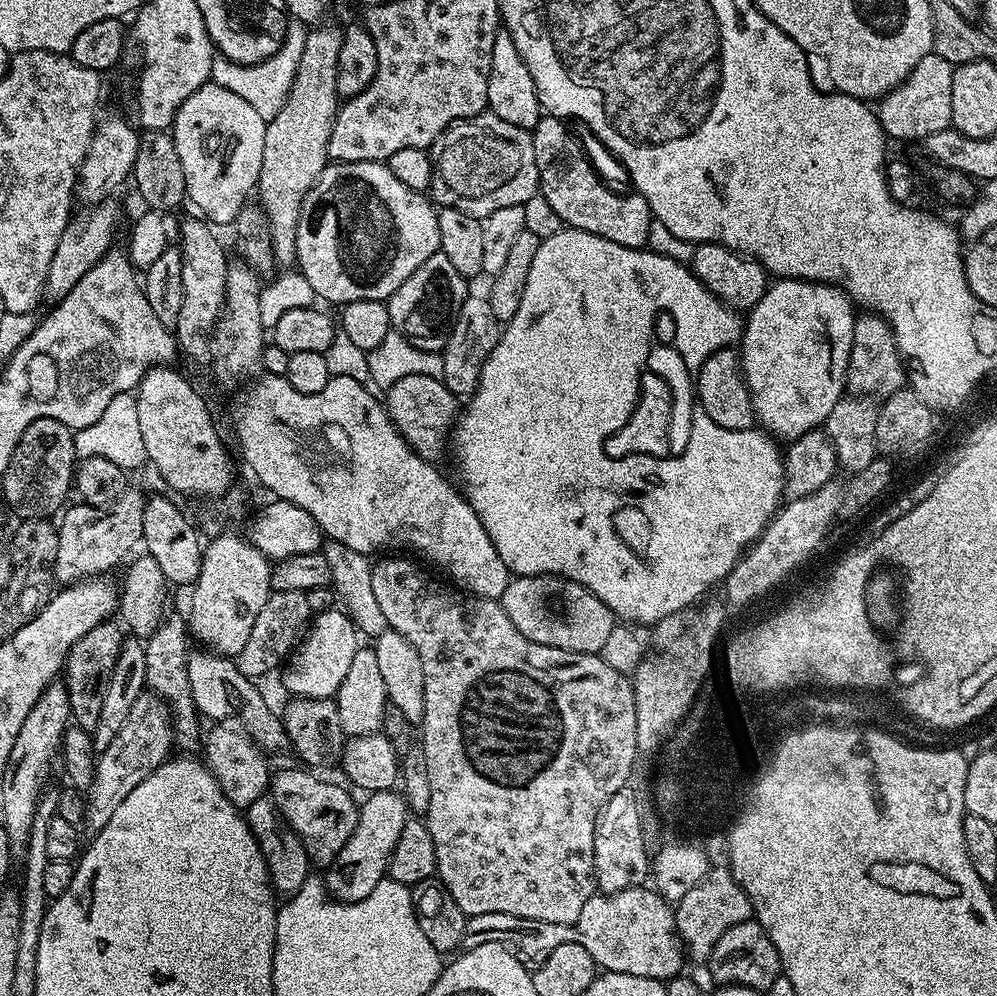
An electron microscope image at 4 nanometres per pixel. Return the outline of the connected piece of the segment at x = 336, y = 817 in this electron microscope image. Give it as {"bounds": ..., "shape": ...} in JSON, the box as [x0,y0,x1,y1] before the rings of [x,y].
{"bounds":[270,767,359,866],"shape":[[[307,767],[284,768],[270,780],[270,795],[280,816],[298,834],[306,846],[308,858],[316,866],[327,866],[334,862],[335,856],[345,846],[347,839],[354,834],[359,820],[357,801],[344,788],[323,780],[320,774]]]}

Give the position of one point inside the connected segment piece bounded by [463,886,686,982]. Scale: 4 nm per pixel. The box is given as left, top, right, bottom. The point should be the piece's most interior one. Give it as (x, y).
(634, 931)

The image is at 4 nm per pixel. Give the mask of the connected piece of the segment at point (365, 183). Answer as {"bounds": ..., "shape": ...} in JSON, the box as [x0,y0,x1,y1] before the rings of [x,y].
{"bounds":[295,160,440,306],"shape":[[[379,160],[329,163],[306,194],[300,211],[295,259],[298,271],[321,301],[329,300],[337,306],[363,300],[387,301],[426,258],[440,251],[436,213],[433,201],[394,178],[387,163]]]}

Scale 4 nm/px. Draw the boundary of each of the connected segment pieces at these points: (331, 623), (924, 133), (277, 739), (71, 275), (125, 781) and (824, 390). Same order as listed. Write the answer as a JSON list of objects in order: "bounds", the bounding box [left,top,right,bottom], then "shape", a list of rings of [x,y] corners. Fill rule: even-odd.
[{"bounds":[283,607,358,698],"shape":[[[339,607],[313,615],[301,641],[283,665],[284,688],[289,697],[332,698],[342,686],[358,647],[358,631]]]},{"bounds":[878,52,954,141],"shape":[[[929,52],[914,70],[894,90],[882,97],[878,104],[880,125],[884,127],[885,137],[896,140],[924,141],[938,130],[952,127],[950,102],[953,98],[954,66],[937,52]]]},{"bounds":[188,650,285,754],"shape":[[[208,650],[189,651],[188,666],[190,689],[193,691],[193,702],[201,717],[209,716],[212,722],[228,722],[232,716],[232,696],[236,699],[236,712],[240,715],[239,723],[265,753],[273,754],[280,747],[285,747],[284,721],[268,709],[264,696],[236,669],[237,661],[227,656],[213,654]],[[233,688],[233,692],[232,692]],[[244,723],[244,724],[243,724]]]},{"bounds":[43,198,120,304],"shape":[[[109,198],[100,204],[95,204],[85,211],[87,213],[84,216],[69,221],[47,270],[43,294],[46,302],[48,300],[50,304],[55,304],[66,298],[87,270],[92,269],[113,247],[112,240],[120,222],[120,208],[115,200]]]},{"bounds":[83,694,173,834],"shape":[[[153,694],[140,696],[130,709],[126,726],[122,726],[114,742],[110,742],[110,746],[106,746],[106,750],[95,757],[94,778],[86,792],[83,831],[85,829],[88,834],[100,832],[102,826],[110,822],[114,810],[118,810],[118,806],[122,806],[124,799],[130,795],[130,790],[134,790],[138,782],[150,778],[150,774],[169,759],[171,752],[168,751],[173,748],[173,721],[168,705]]]},{"bounds":[738,278,856,442],"shape":[[[783,278],[769,283],[766,294],[762,294],[760,301],[747,313],[744,335],[738,341],[743,378],[752,396],[755,419],[763,431],[777,441],[791,442],[823,425],[830,410],[838,406],[846,392],[856,317],[852,299],[837,285]]]}]

